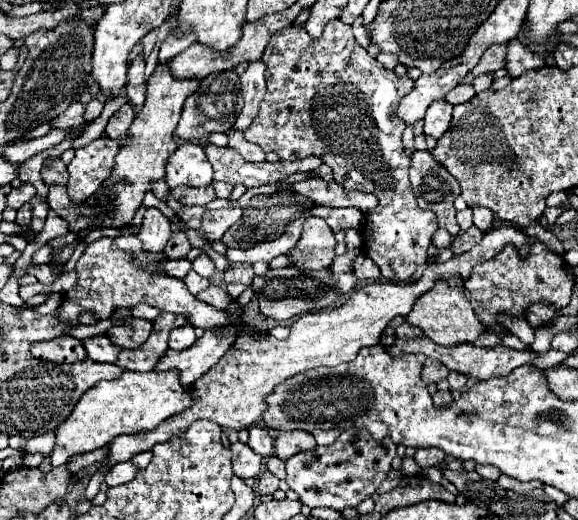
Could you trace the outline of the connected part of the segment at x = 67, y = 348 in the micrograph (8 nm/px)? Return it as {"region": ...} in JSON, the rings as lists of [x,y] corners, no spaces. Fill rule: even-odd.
{"region":[[[62,334],[54,340],[48,340],[48,342],[34,342],[30,346],[30,352],[34,358],[56,362],[56,364],[78,362],[78,360],[86,358],[86,350],[84,350],[82,342],[68,336],[68,334]]]}

